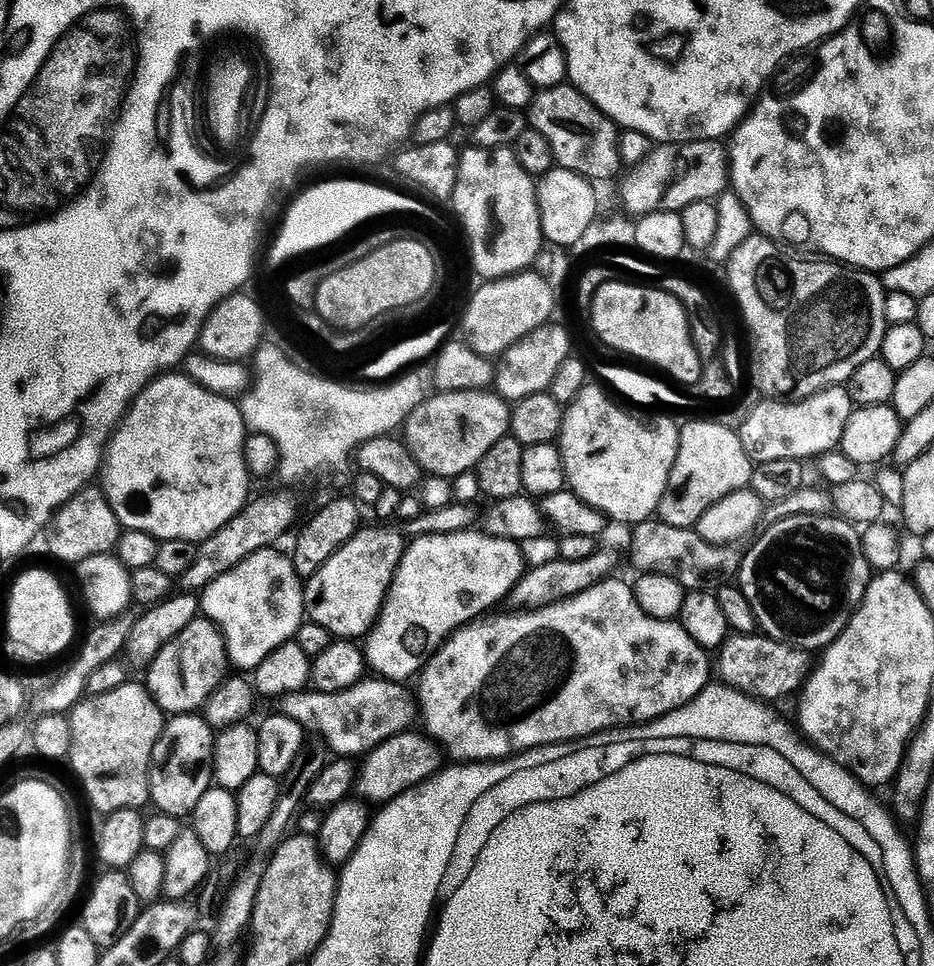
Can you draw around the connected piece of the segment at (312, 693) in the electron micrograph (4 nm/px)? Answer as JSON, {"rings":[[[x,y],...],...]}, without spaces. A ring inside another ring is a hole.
{"rings":[[[365,678],[360,681],[360,683],[355,684],[354,686],[350,686],[346,690],[342,690],[341,692],[317,692],[315,690],[308,690],[308,700],[304,700],[304,691],[300,692],[300,700],[292,700],[292,712],[296,712],[296,716],[299,717],[298,723],[304,725],[304,712],[310,712],[313,714],[313,725],[315,730],[318,733],[318,736],[325,741],[325,743],[328,746],[329,753],[335,754],[336,752],[338,755],[337,757],[340,758],[348,758],[344,756],[357,756],[357,758],[363,757],[365,754],[372,752],[375,750],[377,746],[379,746],[382,743],[386,743],[388,739],[390,739],[392,736],[398,736],[401,732],[405,731],[409,727],[408,724],[412,720],[412,704],[414,708],[414,700],[412,697],[412,700],[410,697],[408,697],[408,692],[403,683],[400,682],[393,682],[390,680],[385,680],[383,678]]]}

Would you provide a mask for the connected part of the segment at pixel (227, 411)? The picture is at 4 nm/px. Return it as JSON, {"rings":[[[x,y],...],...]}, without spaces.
{"rings":[[[164,374],[153,380],[132,401],[123,420],[116,425],[102,453],[102,491],[125,529],[145,532],[160,542],[201,542],[222,530],[249,503],[250,473],[244,465],[244,413],[235,399],[206,390],[187,375],[172,375],[176,374]]]}

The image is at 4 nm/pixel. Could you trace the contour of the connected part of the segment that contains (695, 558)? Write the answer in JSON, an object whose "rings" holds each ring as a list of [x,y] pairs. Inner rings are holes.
{"rings":[[[658,518],[643,520],[632,532],[632,564],[637,573],[657,572],[674,578],[685,590],[696,590],[711,572],[732,572],[736,568],[734,553],[724,553],[723,547],[706,542],[695,528],[679,528],[662,523]]]}

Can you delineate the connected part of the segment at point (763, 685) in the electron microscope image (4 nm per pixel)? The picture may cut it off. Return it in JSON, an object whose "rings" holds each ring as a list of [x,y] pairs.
{"rings":[[[732,634],[724,641],[724,644],[714,656],[714,672],[720,675],[721,685],[743,692],[745,696],[751,696],[753,700],[761,702],[773,702],[783,696],[799,693],[804,686],[804,681],[810,675],[809,653],[803,649],[788,645],[784,640],[772,640],[763,634]]]}

